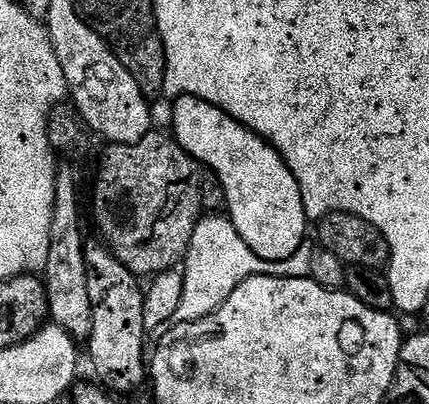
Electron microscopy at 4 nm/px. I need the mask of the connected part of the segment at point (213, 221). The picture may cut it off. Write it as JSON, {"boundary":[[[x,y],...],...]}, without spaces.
{"boundary":[[[223,215],[204,216],[191,236],[190,247],[183,267],[182,297],[179,300],[176,314],[171,317],[170,324],[180,325],[183,322],[193,322],[199,318],[207,317],[219,309],[221,303],[247,278],[310,276],[312,259],[316,250],[316,240],[306,237],[298,251],[288,260],[261,259],[241,239],[240,233],[233,227],[230,218]]]}

